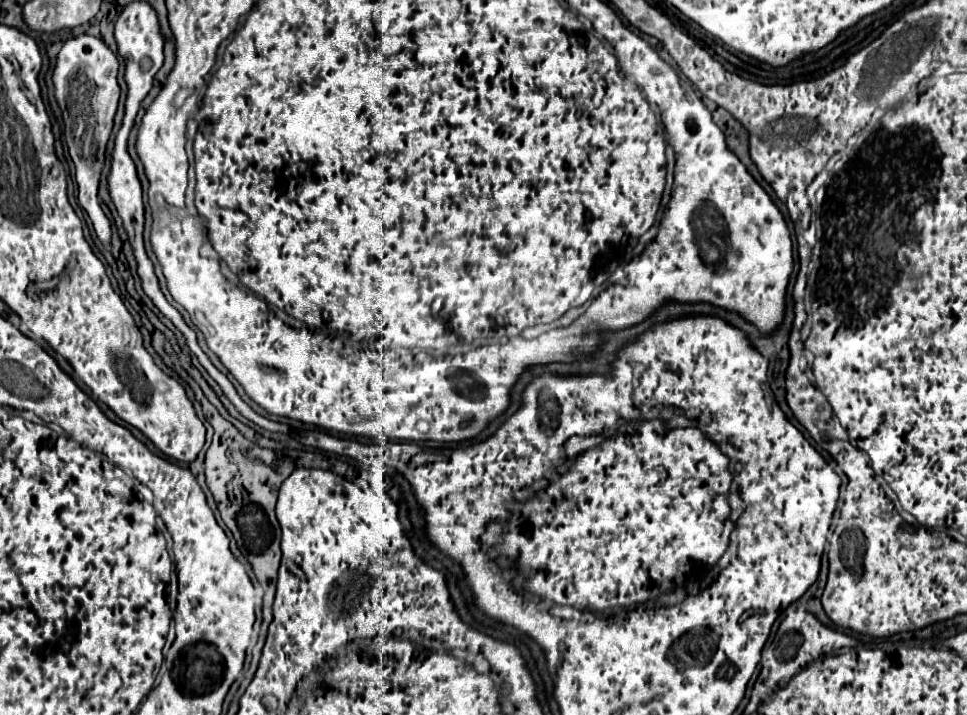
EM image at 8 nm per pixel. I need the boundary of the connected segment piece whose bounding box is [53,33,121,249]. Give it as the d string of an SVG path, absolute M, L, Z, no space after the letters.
M87 33L73 37L63 45L63 49L57 55L57 65L53 73L55 97L63 111L65 141L69 147L69 155L75 163L75 179L79 185L79 205L87 211L99 241L107 249L111 249L111 223L99 205L97 191L99 191L101 171L105 165L105 147L111 137L113 117L121 97L117 73L119 73L119 61L115 53L99 37L93 37Z

